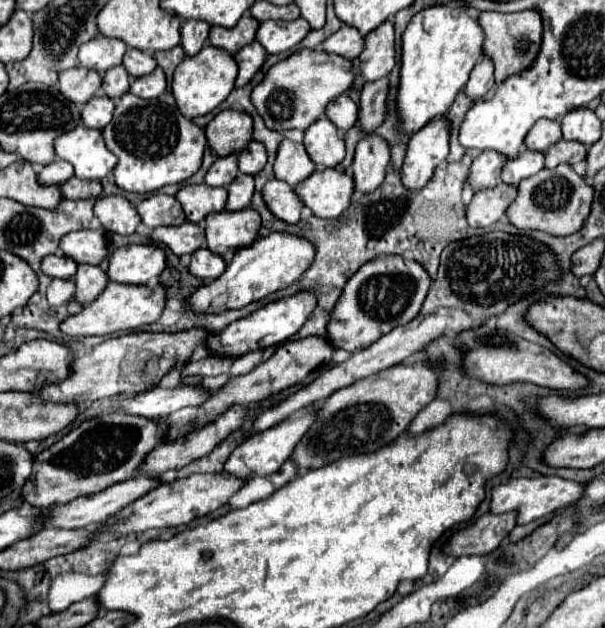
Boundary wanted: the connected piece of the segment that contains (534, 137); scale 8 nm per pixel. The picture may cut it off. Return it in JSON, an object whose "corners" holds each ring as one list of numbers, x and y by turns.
{"corners":[[538,122,530,134,526,134,526,148,546,152,552,144,556,144,562,138,560,124,558,122]]}

